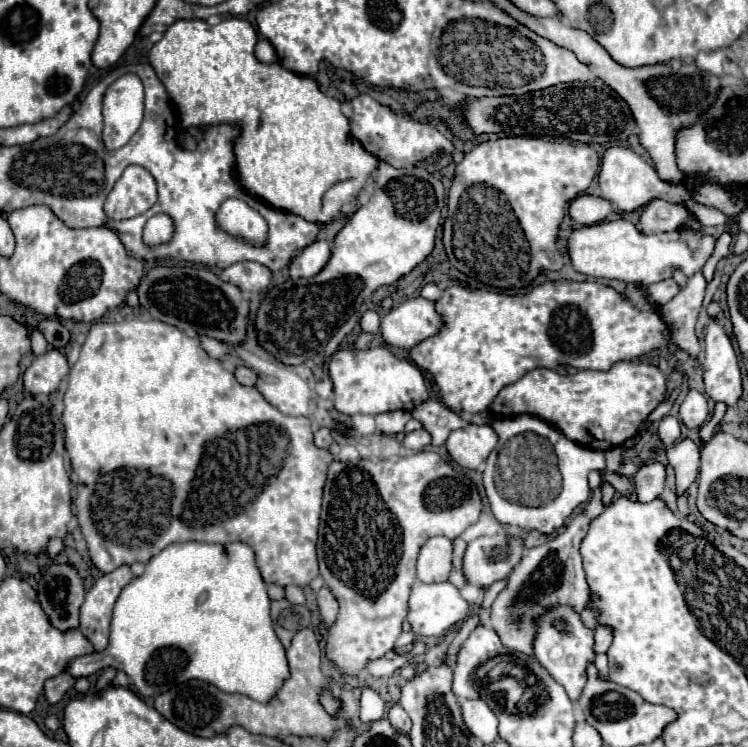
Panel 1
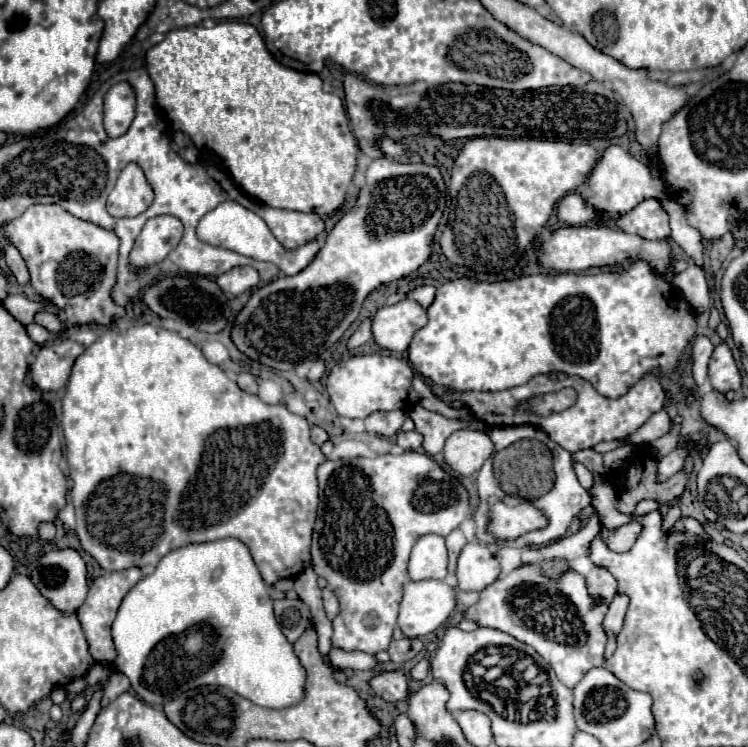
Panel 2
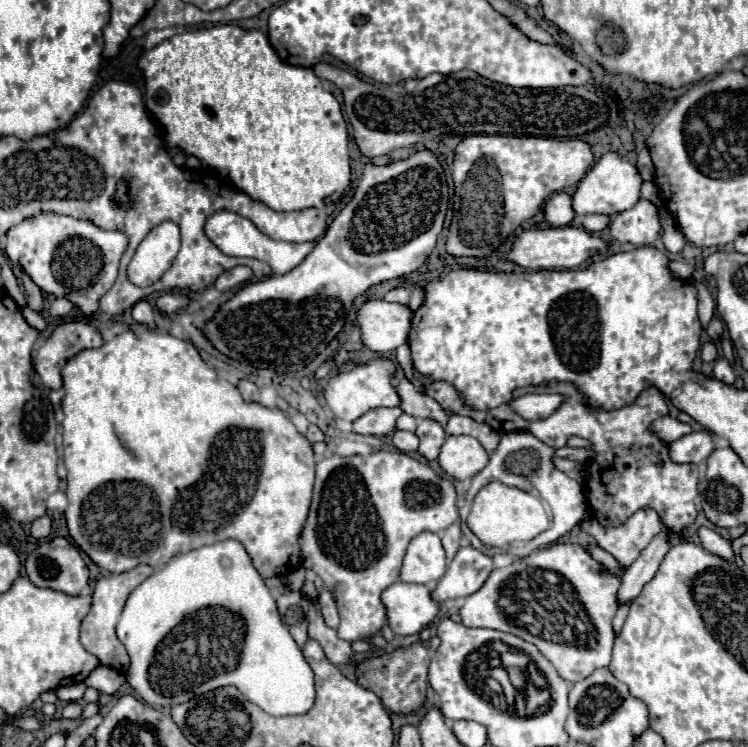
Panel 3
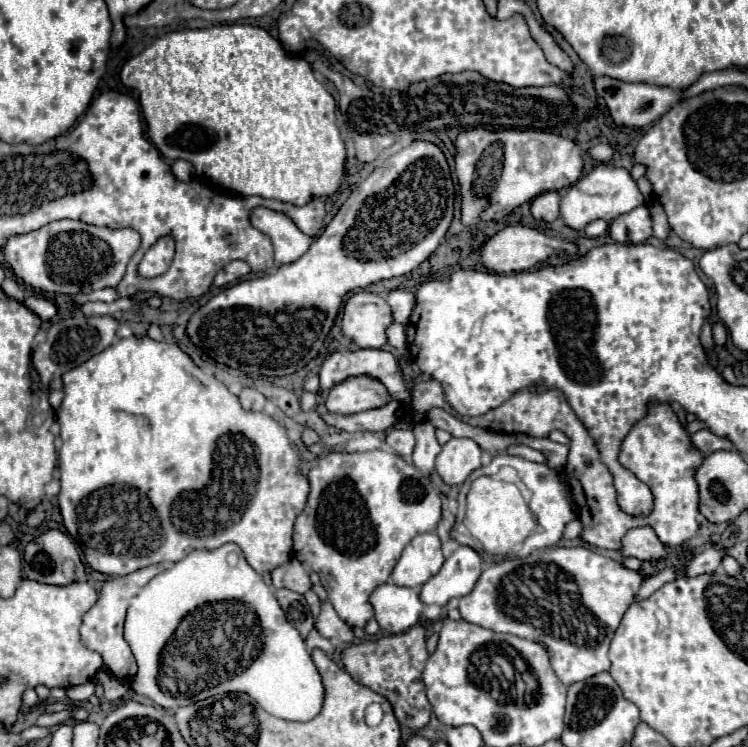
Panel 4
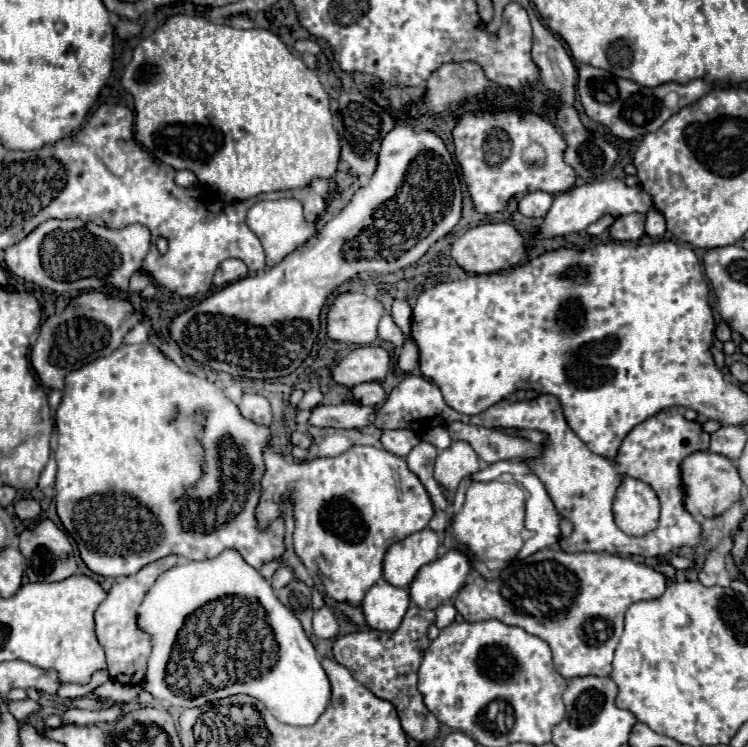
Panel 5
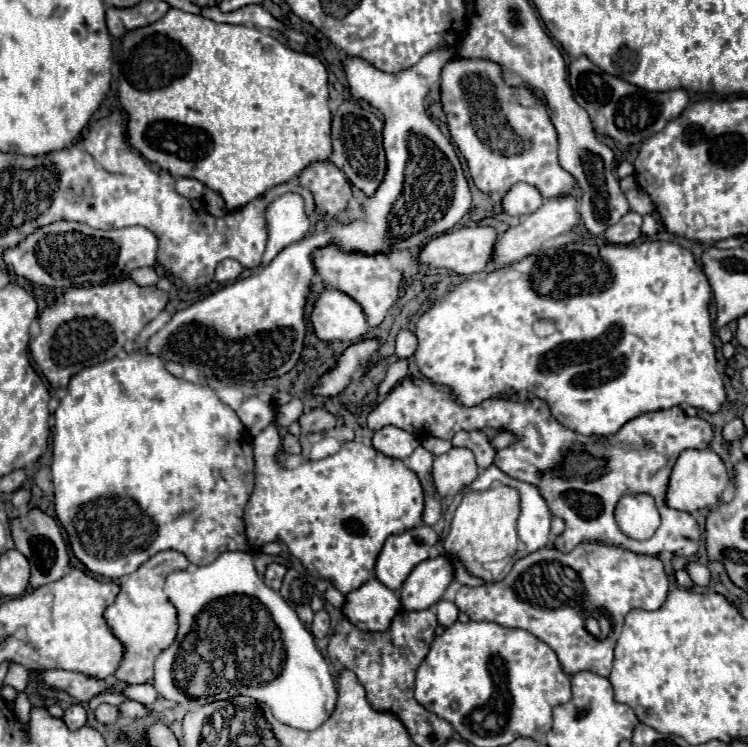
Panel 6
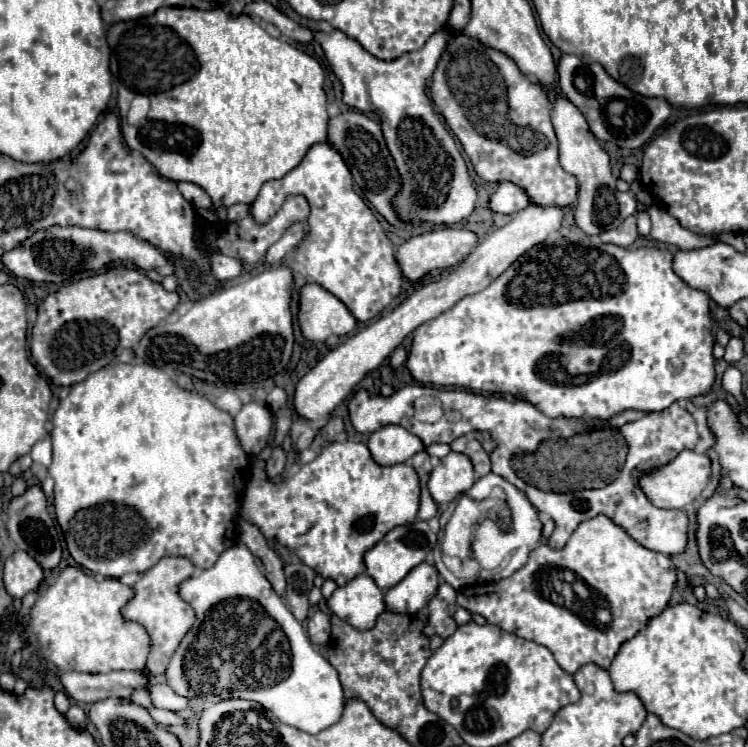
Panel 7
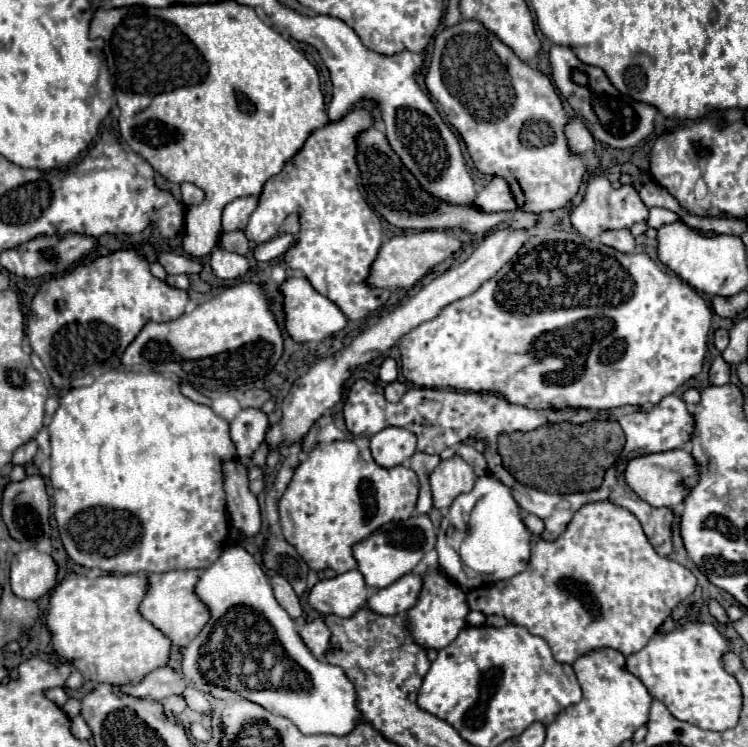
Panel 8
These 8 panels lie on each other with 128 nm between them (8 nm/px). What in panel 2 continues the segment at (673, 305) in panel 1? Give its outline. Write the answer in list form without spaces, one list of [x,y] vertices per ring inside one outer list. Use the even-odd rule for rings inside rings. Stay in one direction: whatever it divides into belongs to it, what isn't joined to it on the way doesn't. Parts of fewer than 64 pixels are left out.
[[[666,198],[662,202],[662,208],[668,212],[670,216],[670,228],[672,228],[672,234],[670,238],[684,250],[684,252],[690,252],[692,260],[702,266],[704,262],[704,246],[702,246],[702,234],[688,224],[686,220],[686,212],[684,208],[674,200],[674,198]],[[706,336],[692,338],[692,376],[696,386],[702,386],[708,378],[708,360],[712,356],[714,344]]]

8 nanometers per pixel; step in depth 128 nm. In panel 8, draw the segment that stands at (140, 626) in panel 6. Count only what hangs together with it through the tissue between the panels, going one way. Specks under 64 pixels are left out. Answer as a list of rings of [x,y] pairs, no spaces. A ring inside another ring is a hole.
[[[168,570],[158,582],[148,586],[144,600],[140,602],[140,614],[170,640],[170,656],[178,654],[208,622],[208,608],[204,608],[200,598],[194,594],[196,580],[198,570]]]

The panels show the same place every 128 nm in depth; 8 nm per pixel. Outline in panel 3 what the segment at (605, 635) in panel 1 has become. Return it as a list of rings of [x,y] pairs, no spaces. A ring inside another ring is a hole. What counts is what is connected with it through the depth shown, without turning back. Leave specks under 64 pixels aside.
[[[662,530],[662,532],[656,534],[656,536],[652,538],[652,542],[640,552],[640,556],[634,560],[634,564],[622,574],[622,578],[620,578],[620,588],[618,588],[618,596],[616,596],[618,606],[632,602],[632,600],[640,594],[642,586],[644,586],[648,580],[652,580],[652,576],[656,574],[656,570],[658,570],[658,566],[660,566],[660,560],[666,556],[668,548],[670,548],[668,534],[666,534],[666,530]]]

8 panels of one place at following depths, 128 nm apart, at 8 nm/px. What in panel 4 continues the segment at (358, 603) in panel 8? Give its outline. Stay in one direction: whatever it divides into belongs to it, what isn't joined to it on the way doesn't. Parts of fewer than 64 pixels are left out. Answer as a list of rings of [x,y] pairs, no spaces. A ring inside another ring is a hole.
[[[392,582],[376,588],[370,602],[374,606],[376,620],[386,634],[400,634],[416,626],[426,608],[420,600],[420,588],[404,588]]]

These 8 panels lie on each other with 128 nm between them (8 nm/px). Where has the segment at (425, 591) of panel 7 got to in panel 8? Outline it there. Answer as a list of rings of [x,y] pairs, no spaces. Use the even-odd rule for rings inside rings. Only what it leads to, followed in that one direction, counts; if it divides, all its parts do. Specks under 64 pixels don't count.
[[[408,574],[396,580],[396,584],[390,584],[388,588],[376,590],[368,598],[368,608],[376,614],[406,614],[416,602],[418,594],[422,590],[422,576],[420,574]]]

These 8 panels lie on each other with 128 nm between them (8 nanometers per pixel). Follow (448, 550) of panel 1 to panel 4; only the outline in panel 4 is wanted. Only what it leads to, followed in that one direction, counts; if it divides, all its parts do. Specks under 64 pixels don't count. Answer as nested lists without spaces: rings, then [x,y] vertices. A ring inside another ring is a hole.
[[[424,532],[406,544],[392,570],[392,580],[398,586],[422,586],[442,568],[442,564],[444,556],[438,536],[434,532]]]

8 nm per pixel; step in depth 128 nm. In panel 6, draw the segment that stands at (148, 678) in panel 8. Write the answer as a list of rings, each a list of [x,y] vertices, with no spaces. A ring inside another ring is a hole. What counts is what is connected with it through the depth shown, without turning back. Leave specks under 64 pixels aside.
[[[42,670],[38,678],[50,688],[68,692],[78,702],[88,702],[90,698],[94,698],[96,694],[100,694],[110,686],[106,680],[80,676],[78,672],[66,672],[66,670]]]

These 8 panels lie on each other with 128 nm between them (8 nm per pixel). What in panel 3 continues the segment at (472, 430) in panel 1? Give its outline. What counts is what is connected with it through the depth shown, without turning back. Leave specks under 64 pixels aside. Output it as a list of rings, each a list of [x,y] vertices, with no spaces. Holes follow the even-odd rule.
[[[448,436],[438,460],[446,474],[456,480],[466,480],[488,464],[488,452],[472,436]]]

